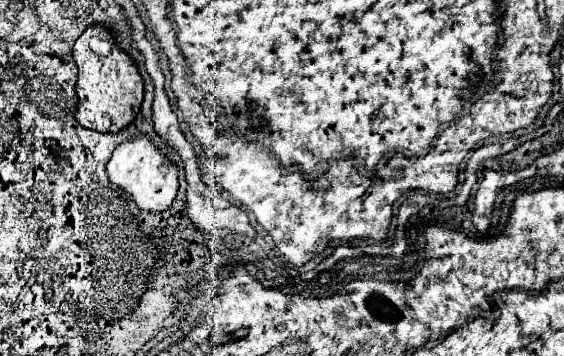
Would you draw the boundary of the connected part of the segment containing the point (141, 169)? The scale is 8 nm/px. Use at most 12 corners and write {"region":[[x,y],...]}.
{"region":[[147,134],[115,146],[113,184],[147,212],[167,210],[179,172]]}

